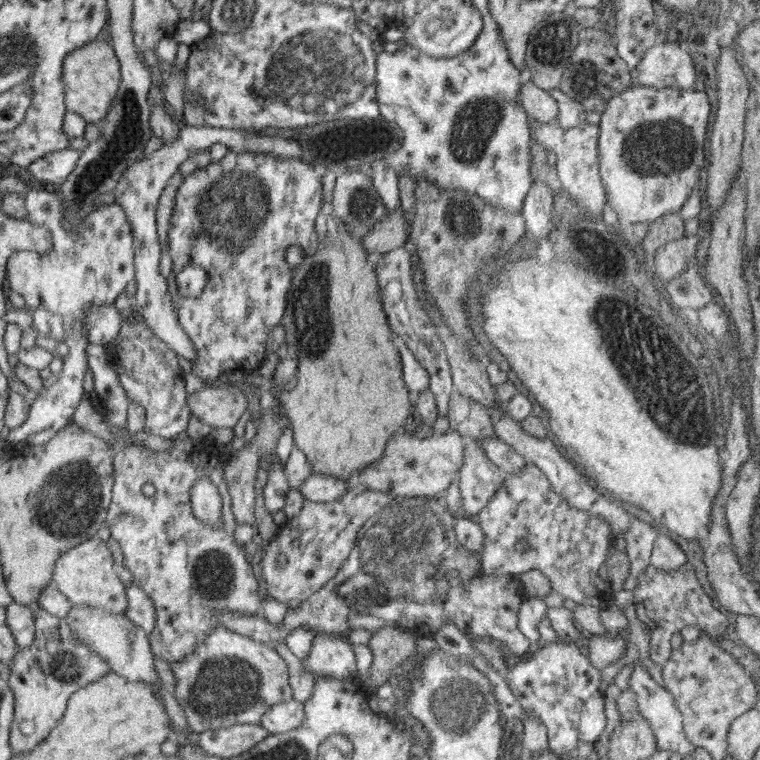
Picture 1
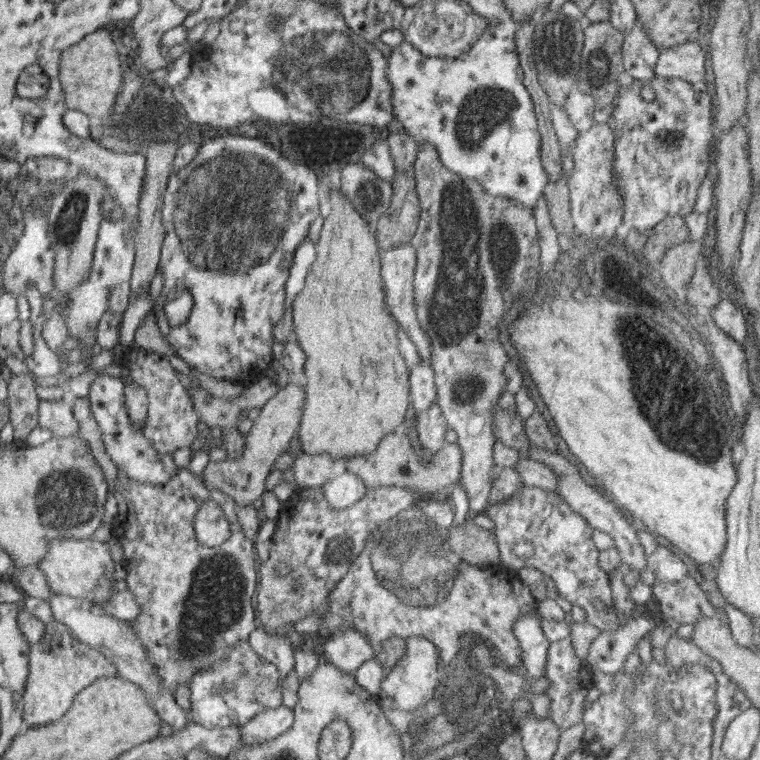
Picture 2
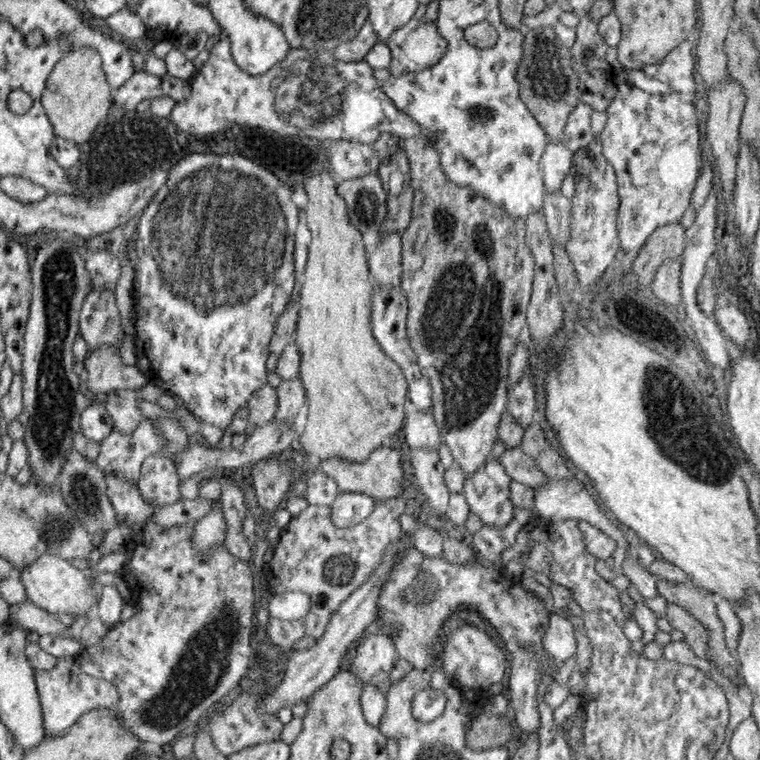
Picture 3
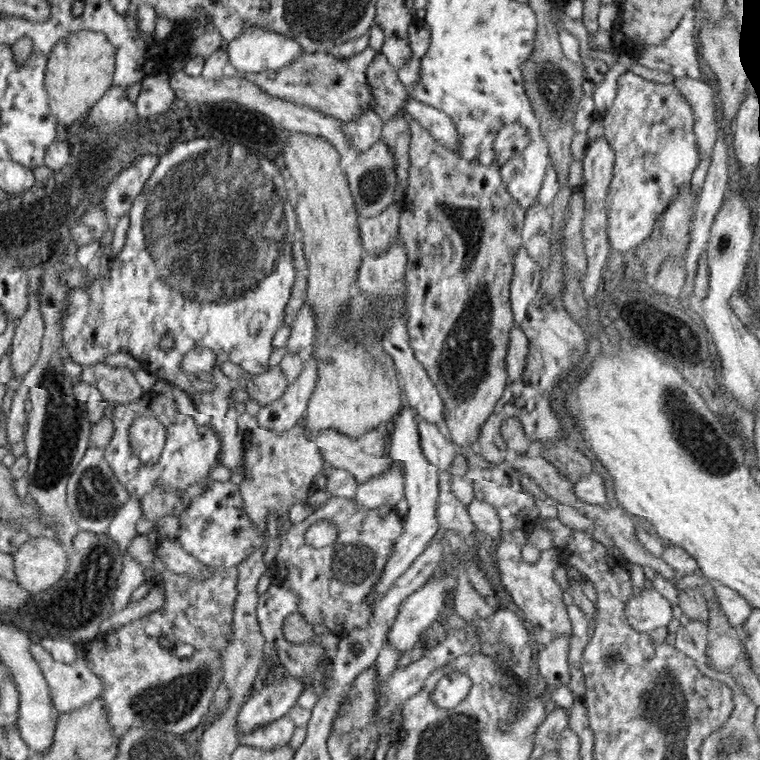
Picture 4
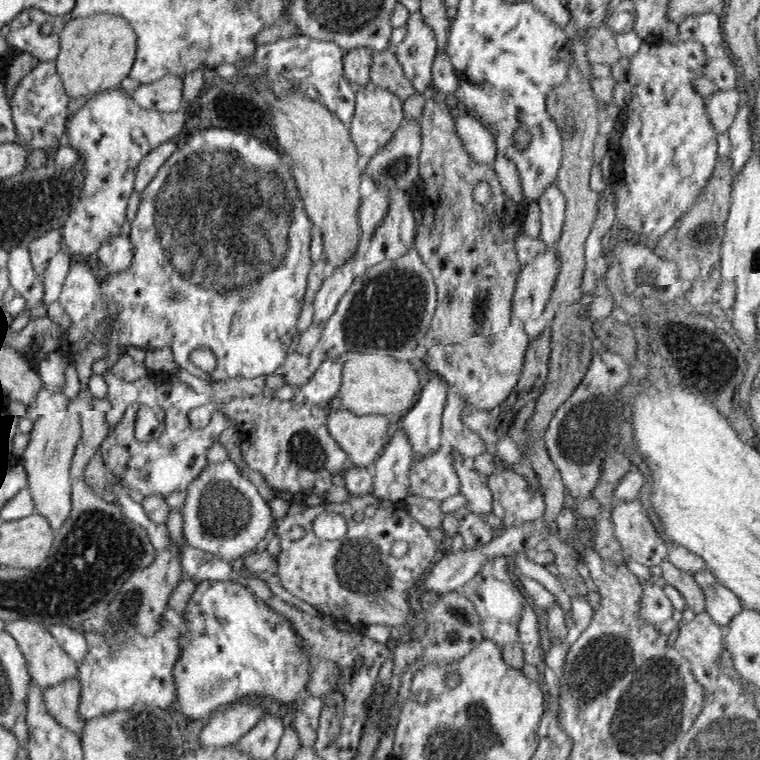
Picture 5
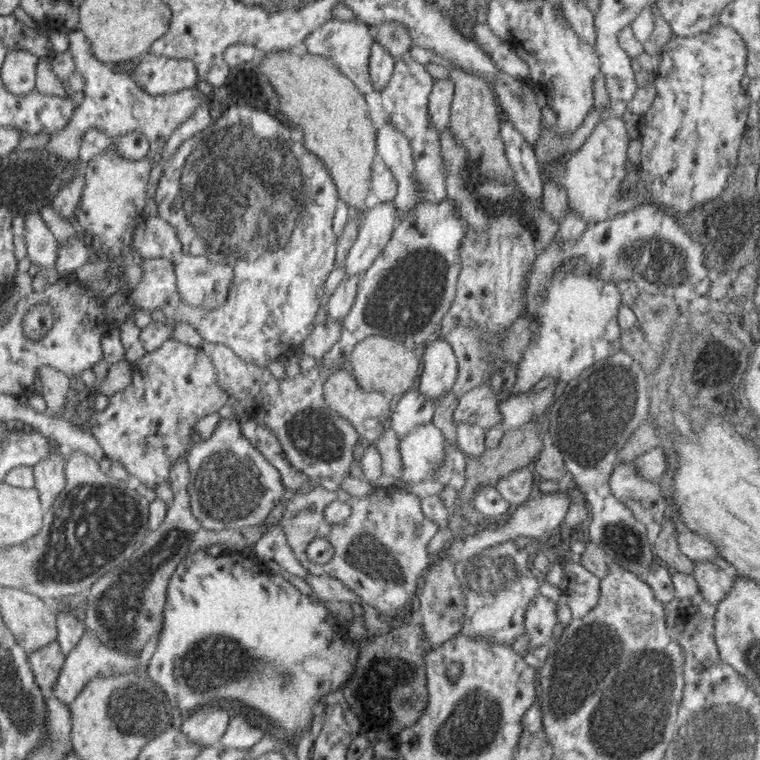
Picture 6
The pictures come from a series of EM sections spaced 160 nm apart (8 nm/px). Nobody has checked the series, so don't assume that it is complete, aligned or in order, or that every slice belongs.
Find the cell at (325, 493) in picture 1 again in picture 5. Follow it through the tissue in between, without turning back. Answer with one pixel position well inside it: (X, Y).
(391, 471)

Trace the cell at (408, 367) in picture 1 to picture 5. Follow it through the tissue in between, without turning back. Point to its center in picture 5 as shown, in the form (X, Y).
(473, 486)

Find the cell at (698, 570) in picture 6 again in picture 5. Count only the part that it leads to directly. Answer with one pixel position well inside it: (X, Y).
(723, 606)

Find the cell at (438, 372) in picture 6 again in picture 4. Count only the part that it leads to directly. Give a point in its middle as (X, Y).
(422, 470)

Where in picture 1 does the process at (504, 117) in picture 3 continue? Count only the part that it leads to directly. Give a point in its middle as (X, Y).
(462, 124)

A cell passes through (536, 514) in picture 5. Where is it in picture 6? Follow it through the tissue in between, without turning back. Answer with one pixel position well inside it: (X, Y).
(517, 487)

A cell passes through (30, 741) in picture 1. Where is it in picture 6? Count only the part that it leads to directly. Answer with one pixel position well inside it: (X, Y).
(34, 620)

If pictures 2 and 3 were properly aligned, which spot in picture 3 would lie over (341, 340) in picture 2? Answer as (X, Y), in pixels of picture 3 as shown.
(332, 359)

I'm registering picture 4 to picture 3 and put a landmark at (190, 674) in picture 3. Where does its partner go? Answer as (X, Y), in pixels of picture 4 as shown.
(199, 665)

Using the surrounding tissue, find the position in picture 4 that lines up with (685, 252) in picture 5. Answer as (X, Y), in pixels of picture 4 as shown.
(677, 246)

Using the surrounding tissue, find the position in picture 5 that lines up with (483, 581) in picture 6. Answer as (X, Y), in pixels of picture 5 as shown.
(487, 597)

